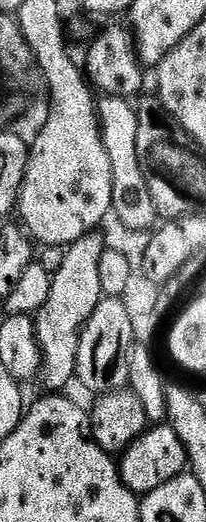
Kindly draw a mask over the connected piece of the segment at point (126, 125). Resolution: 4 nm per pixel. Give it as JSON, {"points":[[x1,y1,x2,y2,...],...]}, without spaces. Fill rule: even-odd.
{"points":[[104,97,97,102,96,115,100,118,102,145,110,156,112,178,111,214,118,217,129,229,151,232,157,226,158,216,150,185,146,181,146,168,138,161,138,110,127,99]]}

